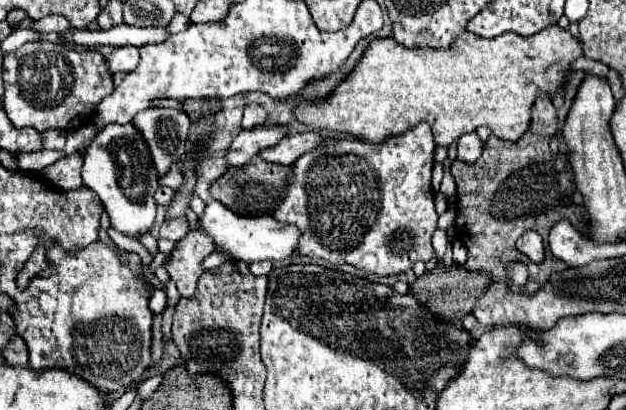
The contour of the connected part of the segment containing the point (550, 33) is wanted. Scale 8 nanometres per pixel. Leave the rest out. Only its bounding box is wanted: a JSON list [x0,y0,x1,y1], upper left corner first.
[295,26,583,148]

